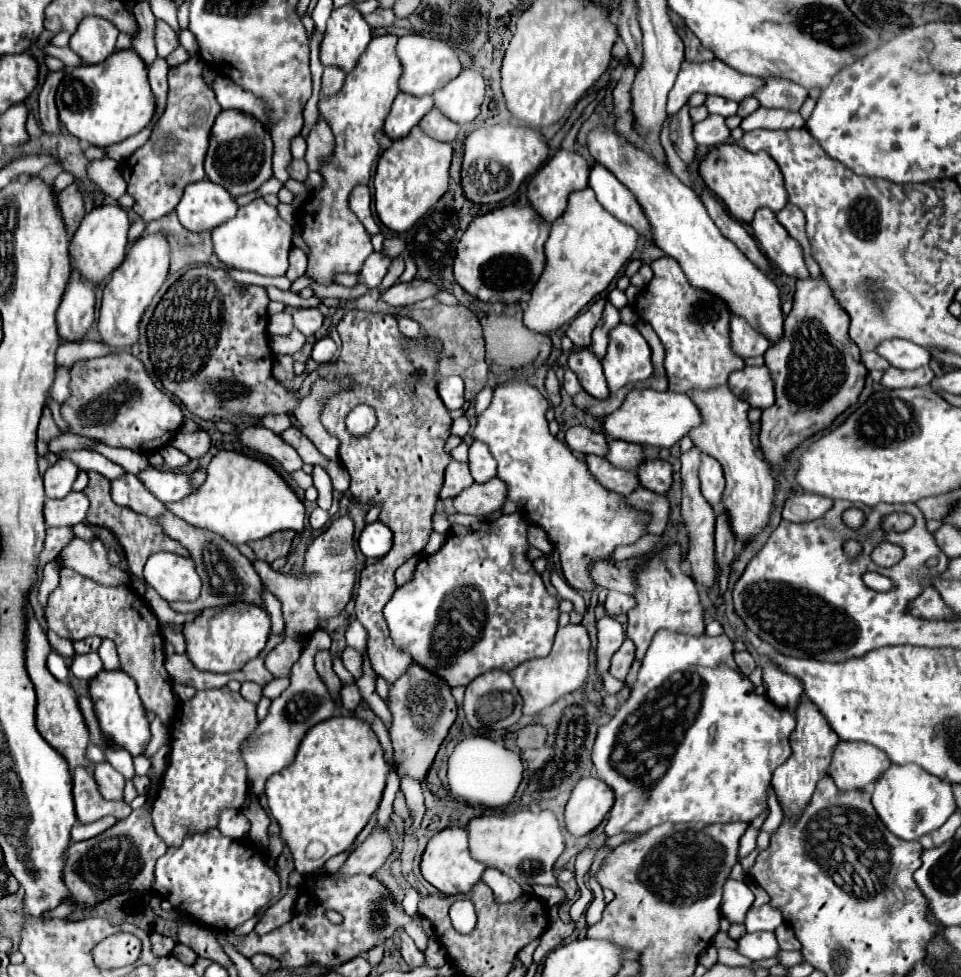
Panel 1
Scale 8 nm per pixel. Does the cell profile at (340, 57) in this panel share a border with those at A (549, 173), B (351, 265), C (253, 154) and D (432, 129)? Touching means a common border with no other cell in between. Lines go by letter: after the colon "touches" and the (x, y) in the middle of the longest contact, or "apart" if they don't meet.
A: apart
B: touches (359, 56)
C: apart
D: apart

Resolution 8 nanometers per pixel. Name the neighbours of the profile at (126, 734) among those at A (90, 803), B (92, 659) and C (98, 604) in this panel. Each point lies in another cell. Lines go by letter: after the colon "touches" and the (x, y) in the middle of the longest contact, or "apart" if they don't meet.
A: apart
B: touches (97, 674)
C: touches (137, 687)

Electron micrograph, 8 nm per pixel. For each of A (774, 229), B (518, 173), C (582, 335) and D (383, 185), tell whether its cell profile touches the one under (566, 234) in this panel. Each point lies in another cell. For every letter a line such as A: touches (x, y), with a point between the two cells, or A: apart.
A: apart
B: apart
C: touches (580, 311)
D: apart

